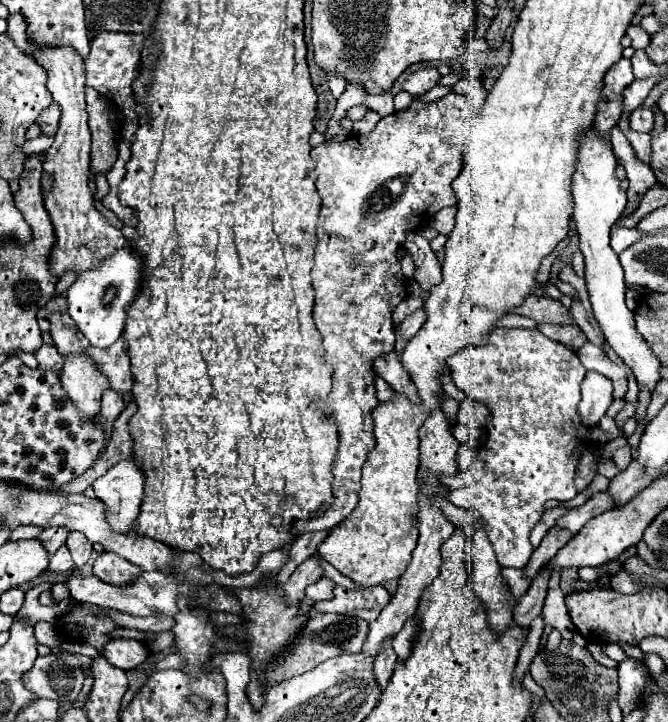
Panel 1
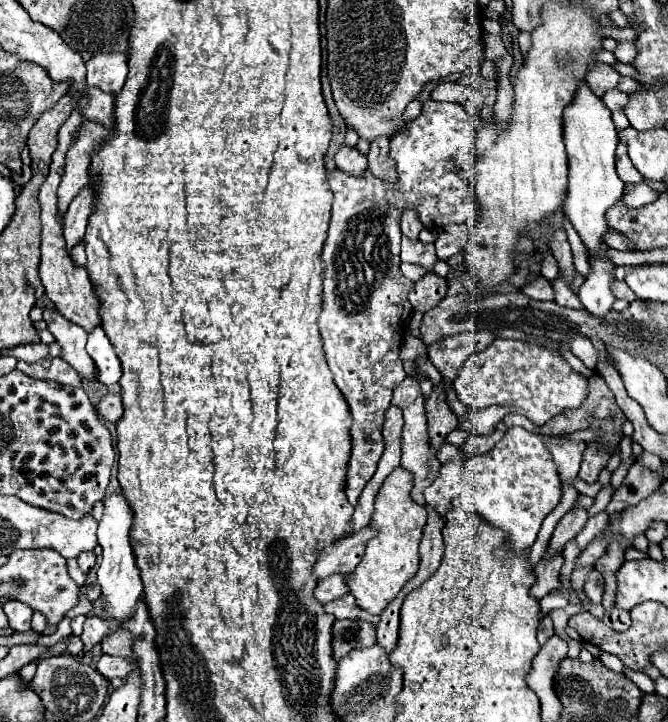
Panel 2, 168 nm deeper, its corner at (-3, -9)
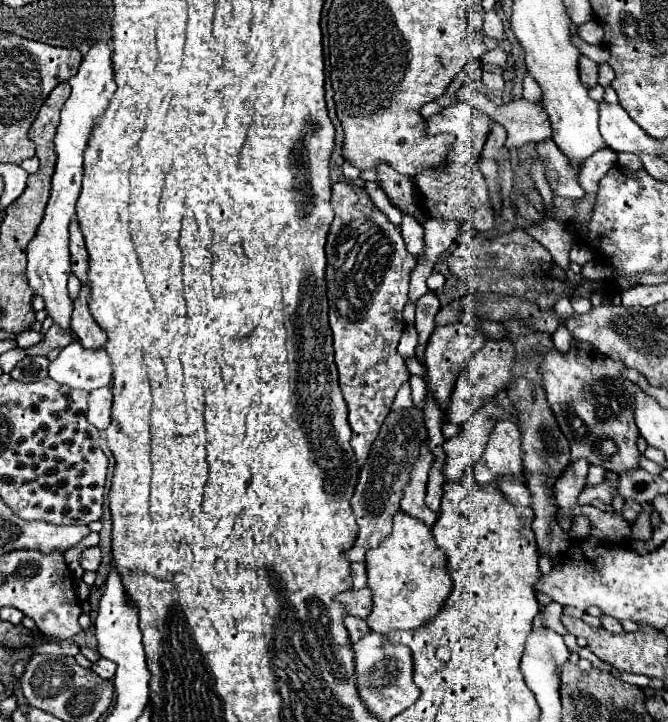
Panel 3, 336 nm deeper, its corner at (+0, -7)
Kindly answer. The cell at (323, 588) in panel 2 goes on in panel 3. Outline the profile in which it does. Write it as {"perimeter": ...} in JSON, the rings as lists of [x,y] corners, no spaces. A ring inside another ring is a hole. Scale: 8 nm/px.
{"perimeter":[[[352,564],[350,566],[350,570],[352,570],[352,582],[354,582],[354,586],[352,588],[364,588],[366,586],[366,568],[364,568],[364,564]]]}

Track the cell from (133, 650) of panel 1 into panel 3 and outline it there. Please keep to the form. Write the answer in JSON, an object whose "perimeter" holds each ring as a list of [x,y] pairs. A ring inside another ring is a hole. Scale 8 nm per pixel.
{"perimeter":[[[98,658],[94,664],[92,664],[92,670],[104,678],[104,680],[112,680],[114,678],[114,672],[116,672],[116,664],[112,660],[104,660],[104,658]]]}

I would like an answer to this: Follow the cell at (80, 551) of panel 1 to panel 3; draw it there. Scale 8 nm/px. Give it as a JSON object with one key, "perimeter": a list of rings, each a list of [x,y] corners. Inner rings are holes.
{"perimeter":[[[98,546],[82,550],[82,554],[80,554],[80,566],[85,571],[95,572],[98,564],[100,564],[100,548]]]}

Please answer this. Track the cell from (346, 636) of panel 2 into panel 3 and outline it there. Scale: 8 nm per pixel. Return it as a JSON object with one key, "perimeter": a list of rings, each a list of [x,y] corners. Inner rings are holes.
{"perimeter":[[[346,616],[344,618],[344,626],[346,626],[348,634],[350,634],[350,644],[358,642],[364,634],[370,632],[370,628],[366,626],[366,622],[362,618],[354,618],[354,616]]]}

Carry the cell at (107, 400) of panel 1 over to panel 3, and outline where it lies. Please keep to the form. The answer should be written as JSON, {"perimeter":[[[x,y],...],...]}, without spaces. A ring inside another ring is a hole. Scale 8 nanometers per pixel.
{"perimeter":[[[104,386],[90,392],[90,408],[88,422],[92,422],[98,430],[106,430],[112,414],[112,386]]]}

